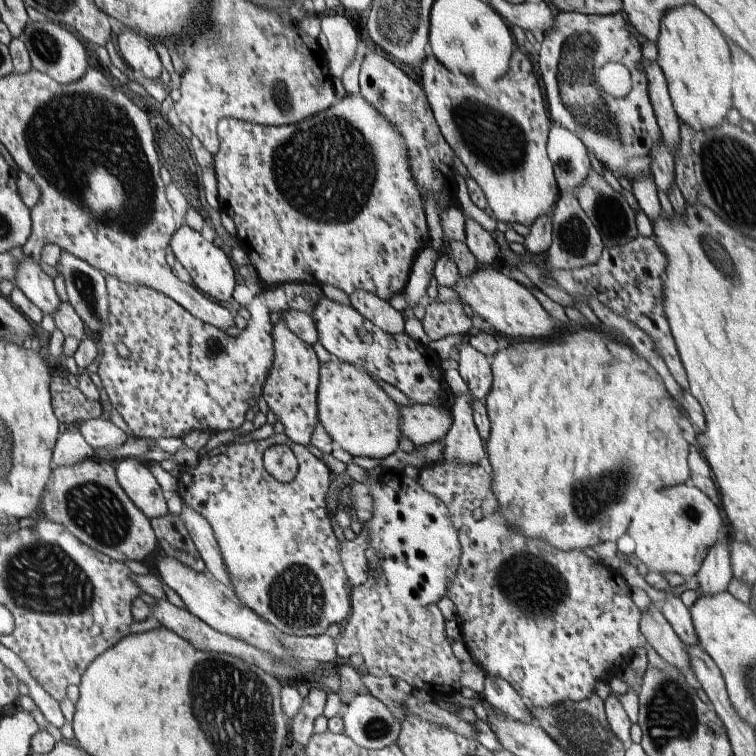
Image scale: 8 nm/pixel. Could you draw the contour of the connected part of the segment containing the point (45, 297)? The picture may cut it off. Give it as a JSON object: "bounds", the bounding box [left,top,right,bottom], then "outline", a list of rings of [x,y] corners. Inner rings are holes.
{"bounds":[13,249,61,315],"outline":[[[21,249],[14,250],[13,254],[19,260],[14,280],[15,287],[22,290],[22,293],[38,306],[44,315],[54,315],[61,306],[54,279],[45,274],[39,263],[26,256]]]}

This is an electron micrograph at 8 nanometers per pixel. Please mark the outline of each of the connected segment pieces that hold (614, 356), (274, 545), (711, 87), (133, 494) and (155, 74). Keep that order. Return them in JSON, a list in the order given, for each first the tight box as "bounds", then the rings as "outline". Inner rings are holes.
[{"bounds":[484,328,690,552],"outline":[[[580,328],[574,334],[568,334],[564,338],[527,339],[526,342],[512,342],[506,350],[498,352],[491,362],[493,384],[487,395],[485,405],[490,416],[490,438],[484,441],[485,450],[488,450],[488,459],[494,473],[494,494],[499,500],[499,508],[502,510],[508,524],[523,536],[534,539],[543,539],[555,548],[565,552],[572,550],[583,551],[599,545],[600,542],[617,542],[622,534],[630,528],[632,514],[636,506],[642,502],[644,496],[653,496],[667,487],[682,485],[690,482],[688,456],[690,446],[681,436],[681,429],[676,420],[683,416],[678,402],[668,393],[659,374],[637,353],[629,342],[619,342],[594,332]]]},{"bounds":[177,433,351,636],"outline":[[[286,433],[274,434],[268,439],[253,441],[247,438],[244,440],[236,440],[233,443],[222,444],[218,446],[218,448],[210,450],[206,456],[202,456],[196,466],[189,466],[188,464],[180,466],[180,477],[178,480],[177,493],[182,498],[182,501],[191,508],[194,508],[194,510],[210,524],[216,543],[221,551],[231,586],[236,590],[236,596],[240,598],[240,601],[243,601],[243,604],[246,604],[248,608],[254,609],[256,613],[259,613],[265,620],[268,620],[268,623],[272,623],[278,629],[279,634],[289,636],[324,635],[330,624],[342,626],[346,622],[346,618],[349,618],[348,614],[351,614],[350,594],[348,594],[348,590],[346,590],[348,578],[346,578],[344,568],[342,567],[339,551],[336,550],[338,540],[336,540],[336,536],[334,536],[334,532],[332,532],[330,516],[328,516],[328,512],[326,512],[324,496],[326,496],[328,486],[330,486],[330,470],[326,468],[326,464],[322,462],[322,459],[318,460],[306,446],[298,446],[298,444],[291,442]],[[284,443],[294,452],[298,464],[296,477],[290,483],[278,482],[278,480],[275,480],[268,474],[263,466],[264,452],[270,448],[270,446]]]},{"bounds":[655,4,733,132],"outline":[[[688,4],[668,10],[659,25],[655,62],[664,74],[672,107],[678,119],[695,132],[717,128],[733,108],[732,52],[728,41],[696,6]]]},{"bounds":[116,458,168,520],"outline":[[[135,458],[122,460],[119,468],[116,469],[116,476],[124,493],[150,520],[168,513],[162,488],[158,486],[156,478],[148,472],[148,468],[136,462]]]},{"bounds":[117,29,162,80],"outline":[[[132,29],[122,32],[119,38],[117,44],[120,48],[120,56],[126,64],[134,69],[137,75],[144,76],[149,80],[160,78],[162,62],[160,62],[160,56],[158,56],[154,44],[148,38],[132,32]]]}]

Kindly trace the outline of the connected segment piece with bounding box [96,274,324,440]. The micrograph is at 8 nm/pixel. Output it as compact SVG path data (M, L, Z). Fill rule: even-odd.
M106 276L107 292L110 294L110 319L100 332L102 342L102 360L96 373L102 381L102 388L124 422L130 428L130 434L138 438L180 438L191 431L209 431L218 433L224 430L236 430L245 422L250 408L256 409L258 398L262 396L275 355L274 328L269 313L282 314L288 310L301 311L312 315L314 308L324 298L322 286L313 283L290 283L274 288L264 288L260 295L245 306L250 313L248 326L239 336L232 338L217 327L204 323L192 316L182 305L155 289L136 284L125 284L114 276ZM122 342L128 347L130 356L122 358L114 346Z

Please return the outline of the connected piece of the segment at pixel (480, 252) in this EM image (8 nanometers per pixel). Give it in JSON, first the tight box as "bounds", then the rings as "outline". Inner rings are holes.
{"bounds":[465,216,500,266],"outline":[[[469,216],[465,218],[465,244],[472,252],[480,266],[492,264],[500,256],[499,246],[496,240],[492,238],[490,232],[487,232]]]}

